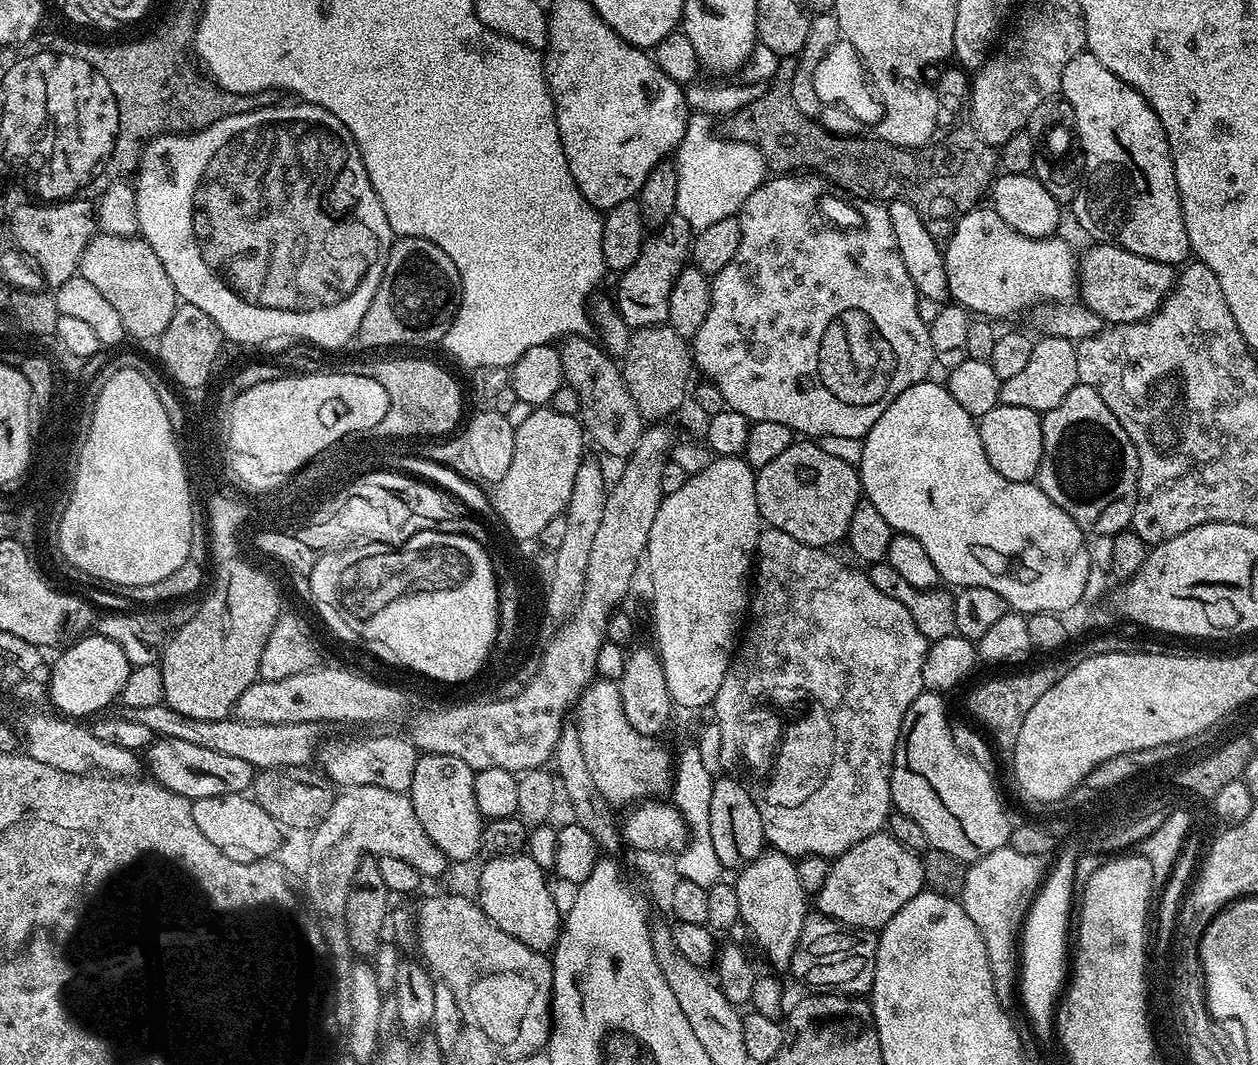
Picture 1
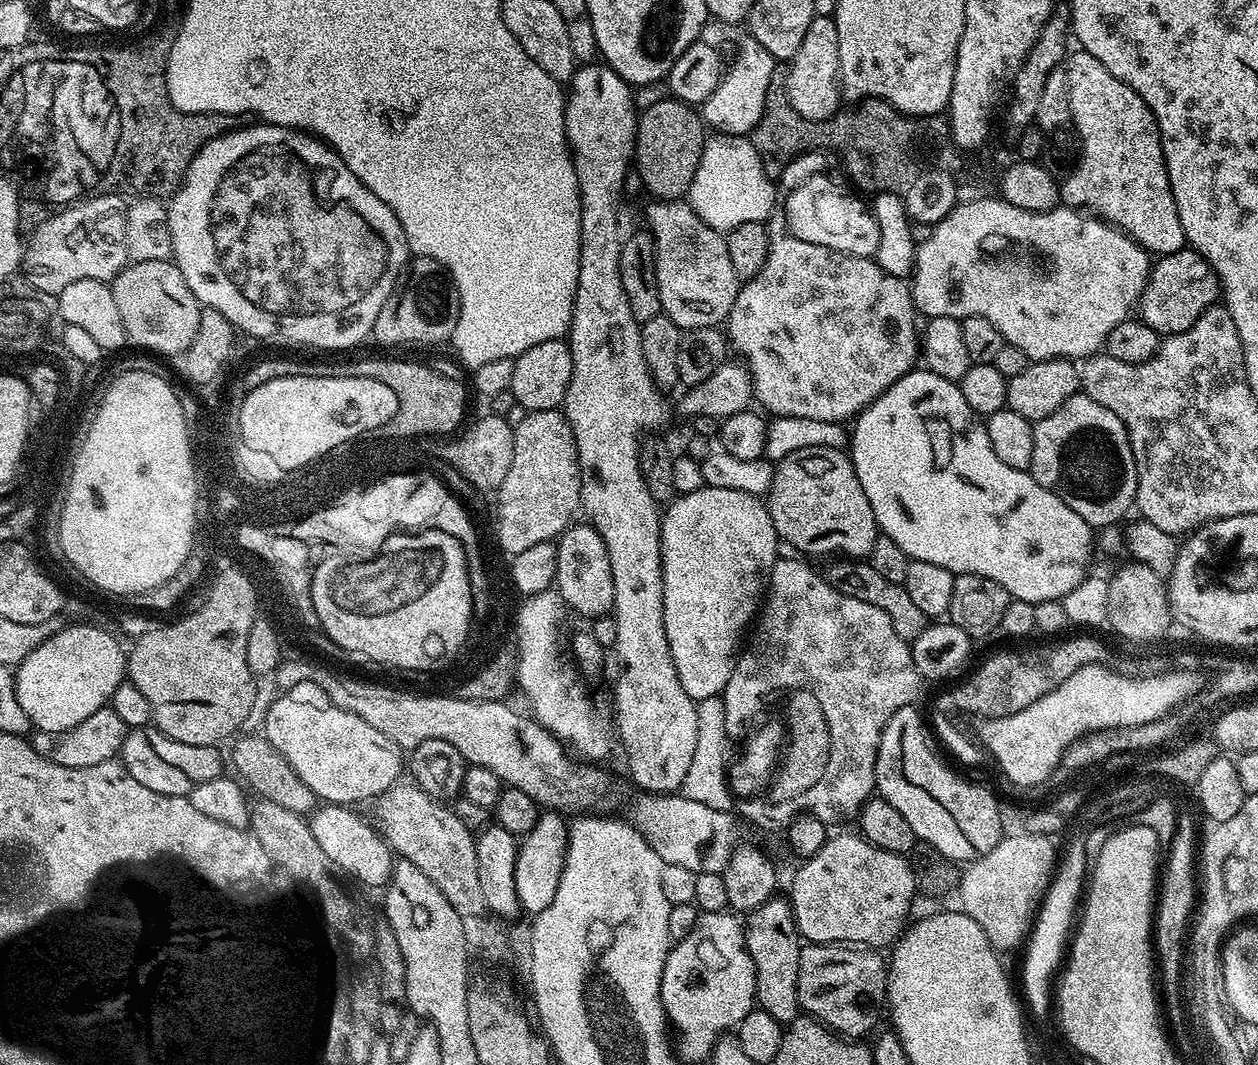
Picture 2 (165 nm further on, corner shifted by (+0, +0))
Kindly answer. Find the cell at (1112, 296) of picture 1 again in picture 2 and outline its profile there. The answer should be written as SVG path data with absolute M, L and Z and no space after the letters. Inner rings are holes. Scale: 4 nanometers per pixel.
M1185 246L1179 248L1174 254L1159 257L1153 263L1150 279L1144 288L1144 293L1140 296L1138 316L1146 326L1150 326L1150 330L1154 330L1162 338L1182 334L1182 330L1190 330L1190 326L1194 326L1194 322L1198 322L1198 318L1202 318L1204 311L1213 307L1221 296L1220 277L1215 270L1192 247Z

